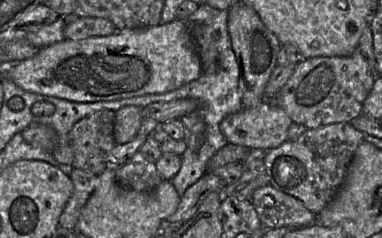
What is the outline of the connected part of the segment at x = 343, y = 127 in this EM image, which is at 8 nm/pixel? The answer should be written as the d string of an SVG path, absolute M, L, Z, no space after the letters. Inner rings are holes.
M350 122L333 123L307 129L296 140L287 140L264 153L264 163L270 185L300 200L314 214L318 214L342 186L347 169L365 133Z

